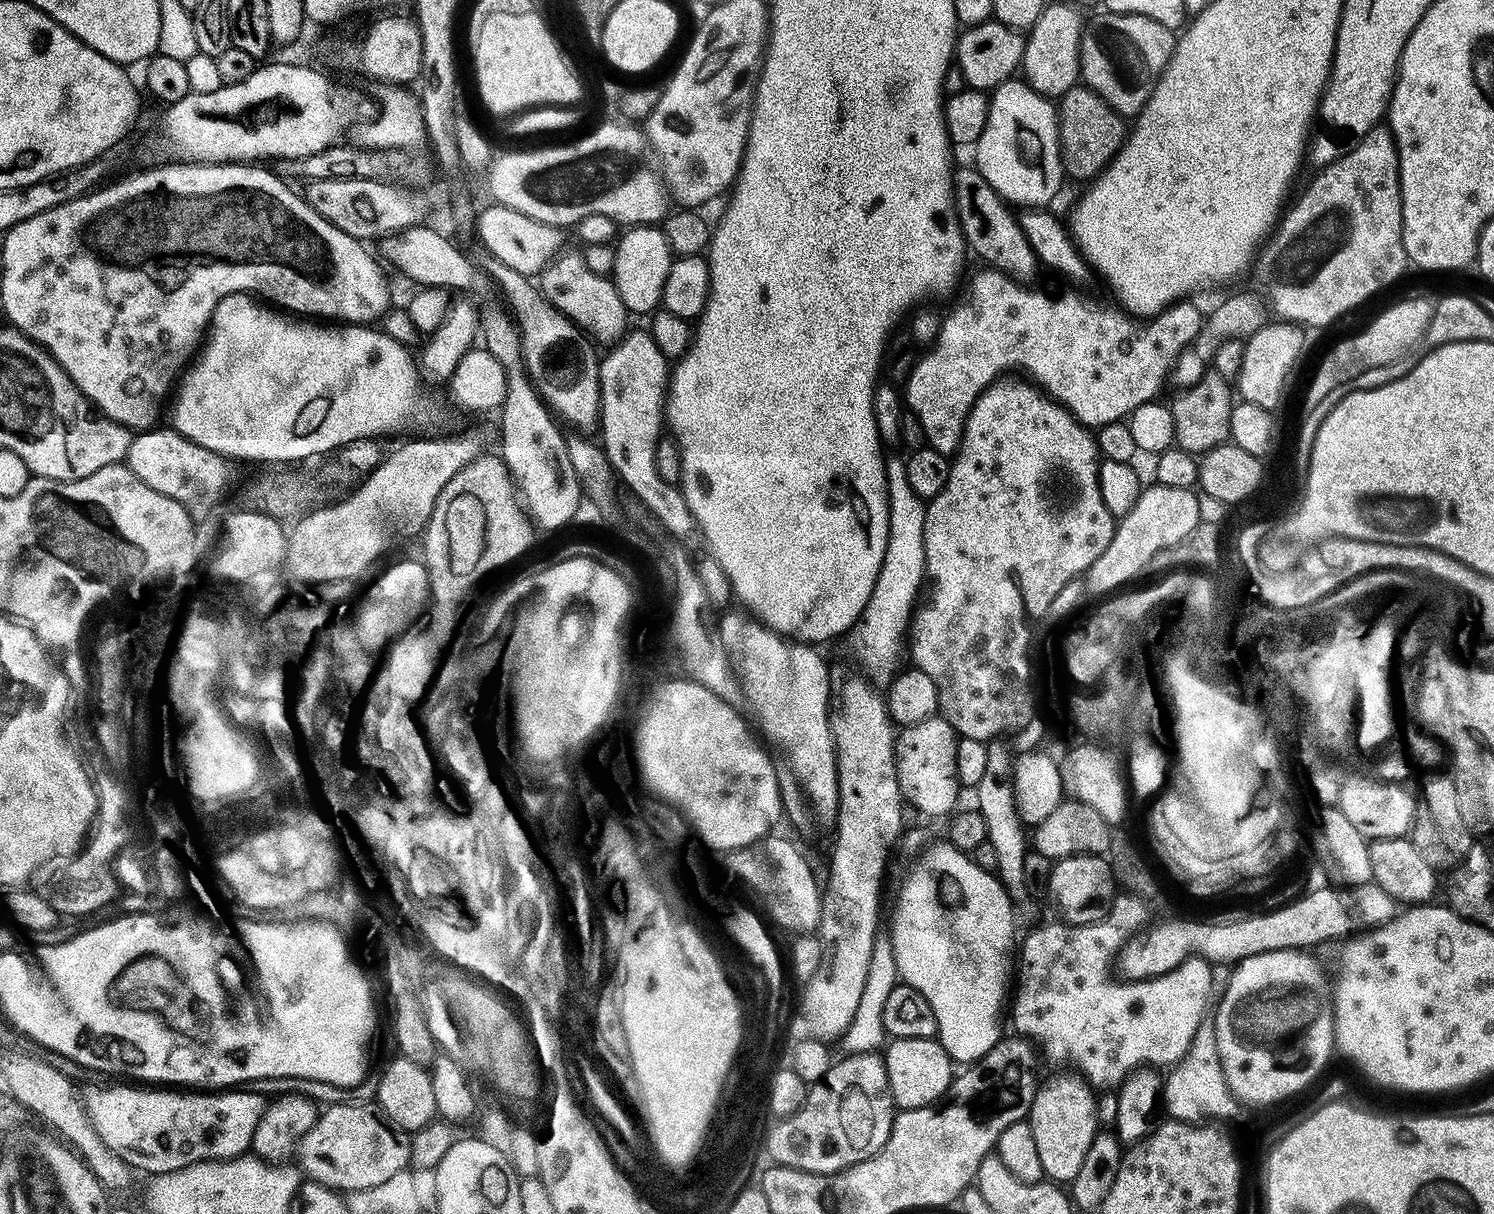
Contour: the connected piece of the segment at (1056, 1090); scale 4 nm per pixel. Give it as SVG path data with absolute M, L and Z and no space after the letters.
M1071 1075L1050 1077L1037 1092L1035 1089L1028 1105L1026 1122L1034 1138L1034 1147L1038 1149L1045 1177L1052 1182L1071 1182L1075 1178L1098 1131L1093 1091L1083 1079Z

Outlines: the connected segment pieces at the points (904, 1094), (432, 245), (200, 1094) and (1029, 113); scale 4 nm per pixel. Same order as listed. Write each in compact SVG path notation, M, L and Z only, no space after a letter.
M902 1038L901 1040L893 1039L891 1043L883 1049L882 1057L888 1079L887 1095L893 1105L900 1110L935 1105L954 1083L954 1071L952 1072L954 1062L948 1056L948 1051L940 1045L939 1039L936 1038L931 1040Z
M427 223L416 224L392 236L383 237L379 241L379 255L385 261L389 260L398 271L408 279L413 280L416 286L425 288L468 288L476 280L476 268L471 260L455 244L455 239L447 240L436 228L428 228Z
M116 1082L113 1088L92 1088L85 1096L82 1096L82 1109L88 1117L89 1124L98 1134L98 1138L102 1138L102 1142L106 1142L106 1146L110 1150L114 1150L124 1159L133 1169L148 1172L147 1174L157 1174L172 1171L181 1171L183 1168L196 1163L206 1163L208 1161L233 1160L237 1156L243 1156L251 1149L252 1135L256 1129L256 1123L260 1120L260 1113L265 1107L266 1100L263 1095L258 1093L245 1092L243 1090L165 1090L160 1086L133 1086L128 1082Z
M1020 78L1007 80L999 84L991 93L988 102L988 117L986 130L977 138L974 145L976 161L974 167L980 172L1009 205L1021 204L1021 209L1044 208L1060 192L1060 187L1066 181L1064 163L1060 157L1060 117L1058 108L1049 97L1038 94L1027 82Z

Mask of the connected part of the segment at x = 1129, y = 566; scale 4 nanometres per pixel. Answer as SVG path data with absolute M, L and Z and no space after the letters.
M1154 483L1145 487L1141 491L1138 502L1134 502L1134 506L1128 513L1119 517L1116 525L1116 533L1110 542L1110 546L1106 546L1106 550L1102 550L1099 558L1088 567L1086 573L1086 588L1089 593L1092 592L1112 592L1115 588L1123 586L1127 580L1132 580L1141 571L1147 569L1148 563L1159 551L1167 548L1175 548L1183 545L1185 540L1191 535L1192 531L1199 526L1201 520L1198 512L1198 497L1193 489L1174 490L1174 486L1162 486Z

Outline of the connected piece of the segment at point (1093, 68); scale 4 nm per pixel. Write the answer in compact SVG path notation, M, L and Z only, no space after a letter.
M1101 11L1101 16L1089 19L1080 35L1080 80L1083 87L1094 90L1120 116L1135 118L1146 106L1154 86L1160 81L1160 75L1170 62L1172 52L1176 49L1177 37L1173 29L1154 22L1154 18L1142 18L1138 14L1114 14Z

